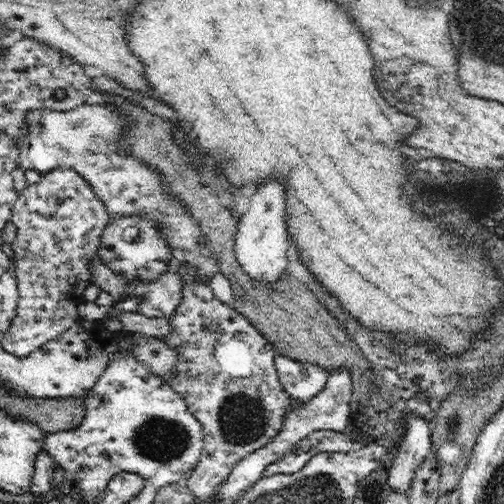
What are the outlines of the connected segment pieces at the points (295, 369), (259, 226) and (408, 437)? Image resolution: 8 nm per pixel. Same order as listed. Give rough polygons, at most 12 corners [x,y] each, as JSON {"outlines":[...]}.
{"outlines":[[[275,356],[279,382],[303,404],[322,393],[329,373]],[[264,182],[237,226],[250,278],[286,272],[286,190]],[[410,416],[391,460],[389,486],[406,493],[431,451],[429,421]]]}

